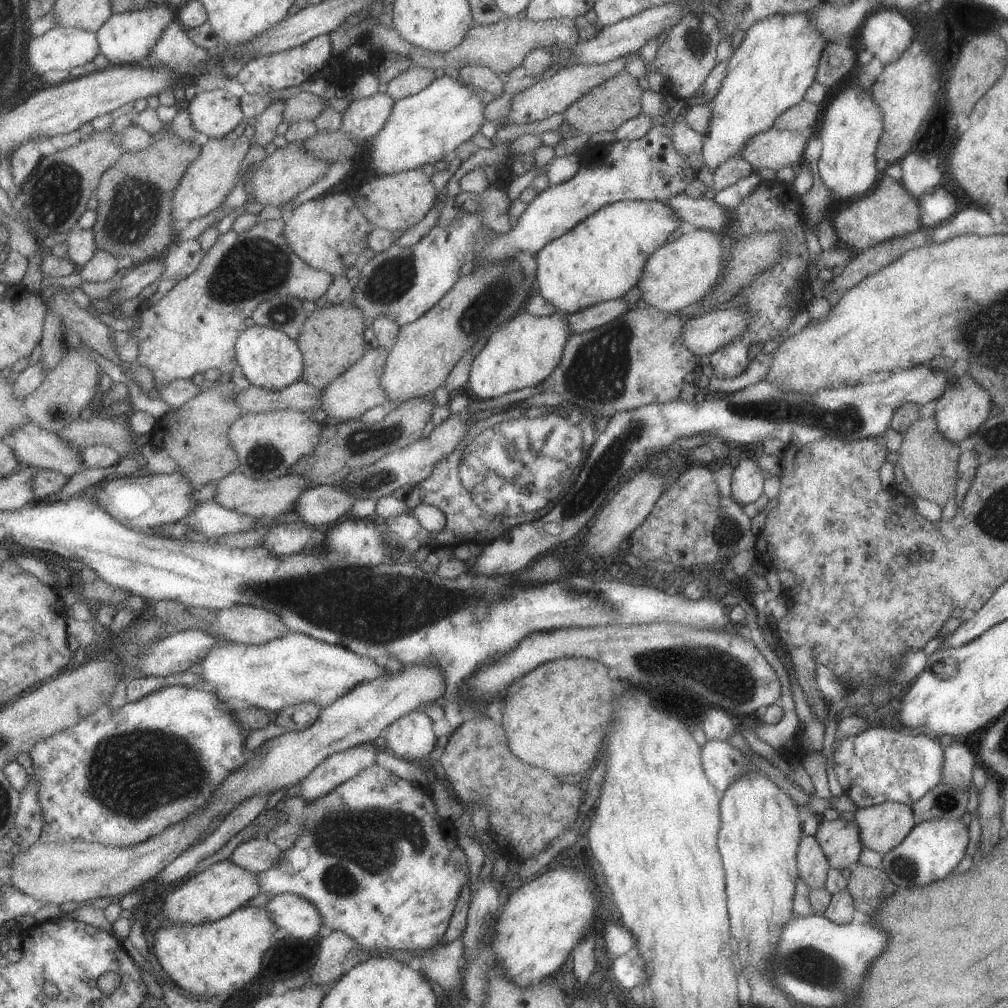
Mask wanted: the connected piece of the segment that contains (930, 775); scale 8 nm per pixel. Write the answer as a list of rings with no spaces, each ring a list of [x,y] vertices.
[[[883,725],[871,726],[856,735],[838,736],[831,744],[831,751],[837,780],[843,793],[857,809],[878,805],[883,801],[899,801],[910,806],[940,782],[942,750],[939,748],[939,741],[929,735],[911,736],[907,730],[894,730]]]

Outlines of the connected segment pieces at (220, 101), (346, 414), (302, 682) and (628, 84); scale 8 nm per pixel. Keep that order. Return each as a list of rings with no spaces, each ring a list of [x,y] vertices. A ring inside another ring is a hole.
[[[224,88],[205,91],[197,96],[190,95],[188,109],[191,113],[195,128],[199,132],[213,138],[227,136],[229,132],[233,132],[245,119],[241,98],[236,98]]]
[[[381,346],[369,348],[358,363],[324,389],[324,403],[321,409],[327,416],[336,418],[339,422],[353,421],[376,406],[389,404],[391,400],[386,388],[382,387],[382,376],[386,371],[390,352],[391,350]]]
[[[289,631],[284,637],[273,639],[264,645],[234,642],[231,646],[222,646],[220,643],[209,652],[205,660],[198,663],[195,671],[201,674],[203,680],[215,686],[215,692],[219,693],[223,701],[243,700],[252,706],[276,712],[301,703],[317,703],[323,709],[330,707],[360,684],[381,679],[389,672],[388,668],[379,664],[376,659],[358,655],[350,648],[326,643],[295,631]]]
[[[625,70],[586,92],[566,110],[564,117],[579,133],[592,135],[605,130],[614,131],[621,124],[642,113],[639,103],[641,93],[637,79]]]

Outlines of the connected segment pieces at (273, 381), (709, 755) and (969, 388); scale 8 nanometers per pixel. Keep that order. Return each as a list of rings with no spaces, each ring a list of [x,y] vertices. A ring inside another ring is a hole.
[[[255,324],[240,334],[236,342],[238,362],[243,374],[256,387],[270,391],[282,391],[304,379],[306,362],[298,341],[279,329]]]
[[[706,741],[700,747],[700,759],[709,782],[723,794],[737,777],[747,771],[757,770],[758,762],[749,762],[741,750],[733,748],[729,742]]]
[[[966,372],[963,376],[952,376],[952,380],[944,388],[943,394],[935,402],[933,418],[939,434],[954,445],[969,438],[988,416],[995,410],[991,406],[991,396],[982,389]]]

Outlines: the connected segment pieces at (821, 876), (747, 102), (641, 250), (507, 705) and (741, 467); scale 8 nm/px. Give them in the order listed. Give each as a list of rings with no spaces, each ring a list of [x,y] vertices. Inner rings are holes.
[[[814,835],[803,836],[796,852],[796,867],[799,878],[811,889],[823,889],[826,874],[830,869],[822,847]]]
[[[809,11],[772,14],[755,21],[744,32],[743,40],[727,59],[722,85],[710,102],[712,119],[702,136],[702,159],[712,171],[733,155],[740,156],[740,148],[756,132],[767,130],[775,117],[803,100],[803,95],[814,81],[820,54],[829,43],[808,17]]]
[[[619,201],[611,203],[593,215],[588,216],[581,224],[553,242],[547,244],[536,256],[536,288],[558,311],[563,314],[581,312],[584,308],[618,299],[633,286],[644,272],[646,260],[669,238],[675,230],[685,230],[682,220],[664,201]]]
[[[583,657],[562,658],[542,664],[539,668],[515,681],[501,702],[500,721],[511,736],[511,750],[527,764],[543,767],[555,774],[579,774],[595,762],[605,730],[611,724],[613,692],[606,665]]]
[[[746,458],[733,466],[730,484],[730,498],[737,501],[741,508],[759,498],[762,493],[763,474],[756,462]]]

